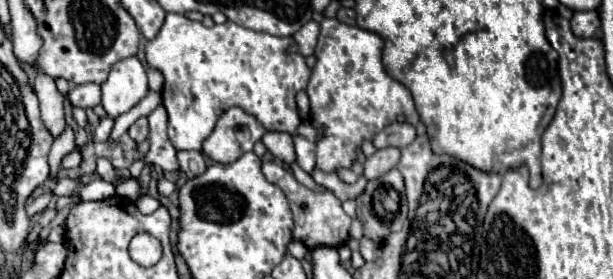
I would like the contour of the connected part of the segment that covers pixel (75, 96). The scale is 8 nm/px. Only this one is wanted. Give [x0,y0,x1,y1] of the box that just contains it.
[68,83,100,109]

